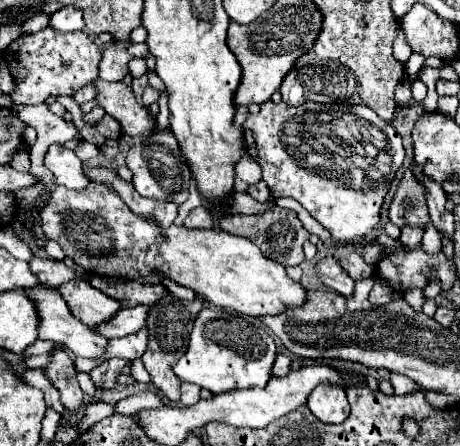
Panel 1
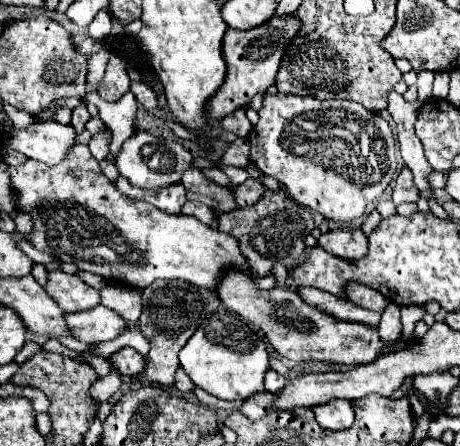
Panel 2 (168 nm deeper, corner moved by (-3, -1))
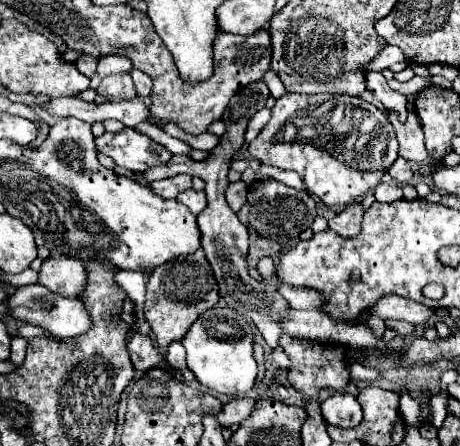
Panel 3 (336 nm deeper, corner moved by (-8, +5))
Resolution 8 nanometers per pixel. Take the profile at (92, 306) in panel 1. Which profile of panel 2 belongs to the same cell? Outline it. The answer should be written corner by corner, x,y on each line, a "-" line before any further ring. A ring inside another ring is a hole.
61,270
49,272
49,280
45,284
47,294
55,296
57,304
63,306
65,312
83,312
101,304
101,296
95,288
87,286
79,276
65,274

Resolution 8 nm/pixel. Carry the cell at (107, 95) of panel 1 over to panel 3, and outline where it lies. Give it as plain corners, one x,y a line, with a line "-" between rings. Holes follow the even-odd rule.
80,56
74,64
76,64
78,72
82,72
82,74
88,76
88,78
92,78
92,74
94,74
94,70
96,70
96,62
98,62
98,60
94,60
94,58
90,58
90,56

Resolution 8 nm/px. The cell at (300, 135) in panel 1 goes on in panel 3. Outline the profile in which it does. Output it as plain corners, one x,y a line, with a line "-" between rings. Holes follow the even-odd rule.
284,94
272,108
272,118
262,128
258,138
248,144
252,158
280,170
294,170
302,174
308,192
318,196
328,206
346,206
356,202
368,190
378,186
388,166
398,158
398,140
394,126
382,110
374,104
346,94

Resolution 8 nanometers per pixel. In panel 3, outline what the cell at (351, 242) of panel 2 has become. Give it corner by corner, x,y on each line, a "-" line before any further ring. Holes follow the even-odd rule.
360,202
348,204
340,214
336,214
332,220
328,220
328,226
334,228
334,232
344,238
356,236
356,232
360,232
362,214
364,214
364,208

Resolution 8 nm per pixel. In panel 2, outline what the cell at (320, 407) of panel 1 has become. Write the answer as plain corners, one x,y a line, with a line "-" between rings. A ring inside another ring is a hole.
331,400
313,408
315,418
325,430
345,430
353,424
353,406
349,400

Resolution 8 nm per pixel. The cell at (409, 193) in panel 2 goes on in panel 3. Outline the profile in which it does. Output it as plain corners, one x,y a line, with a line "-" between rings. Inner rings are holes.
398,156
398,160
388,168
388,174
396,180
396,182
400,182
400,184
406,184
414,174
412,174
412,168
410,168
410,162
408,160
404,160
404,158
400,158

